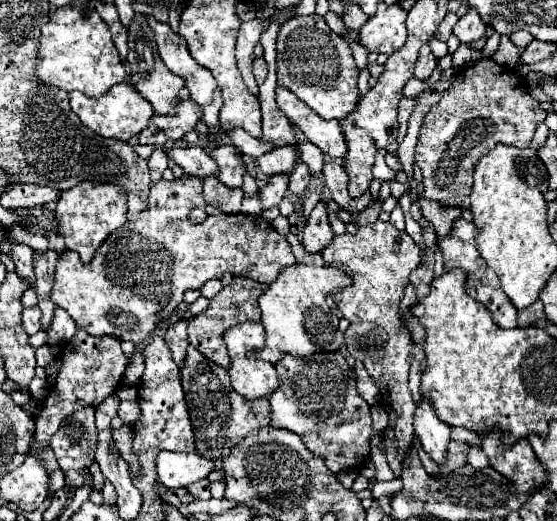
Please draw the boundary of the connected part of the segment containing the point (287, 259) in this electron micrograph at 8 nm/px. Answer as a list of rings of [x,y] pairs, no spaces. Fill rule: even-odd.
[[[198,177],[180,179],[160,179],[150,185],[146,209],[132,221],[126,221],[116,229],[96,251],[92,263],[82,265],[80,257],[72,251],[64,251],[56,261],[56,283],[52,289],[52,301],[62,307],[78,327],[94,337],[112,335],[120,341],[132,341],[140,345],[148,335],[168,319],[176,307],[184,301],[188,289],[200,289],[210,279],[220,279],[226,271],[242,277],[252,277],[258,283],[272,283],[280,271],[294,265],[294,255],[290,243],[284,235],[276,233],[274,227],[264,217],[250,215],[224,215],[214,207],[208,207],[203,197],[203,182]],[[202,207],[206,211],[206,221],[192,223],[190,209]]]

